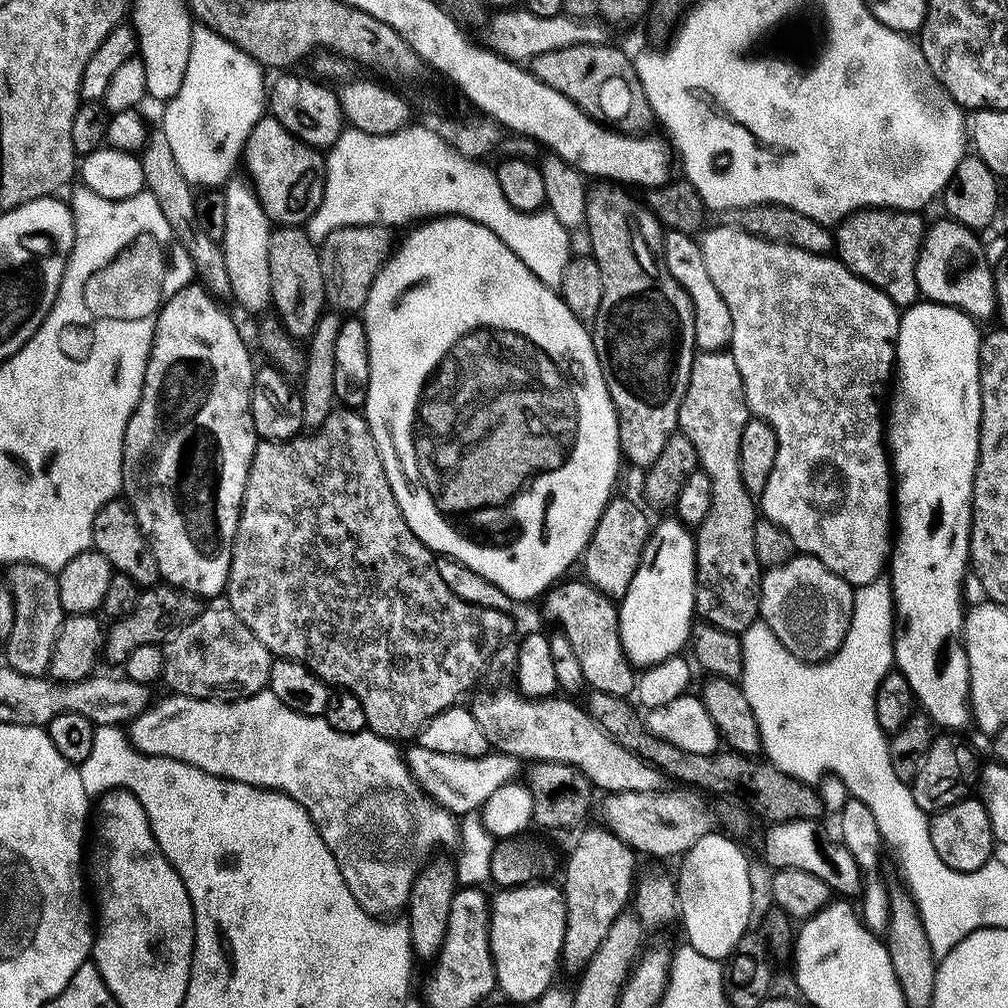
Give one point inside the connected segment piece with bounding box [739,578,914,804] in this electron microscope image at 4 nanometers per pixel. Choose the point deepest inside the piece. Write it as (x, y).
(816, 718)

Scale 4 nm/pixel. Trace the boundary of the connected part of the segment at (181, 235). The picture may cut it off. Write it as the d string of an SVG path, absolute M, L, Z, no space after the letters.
M154 128L149 131L148 140L144 144L144 149L140 153L144 185L147 188L158 206L162 209L162 214L166 217L166 222L170 223L172 233L176 236L176 240L183 246L187 252L187 256L191 258L193 273L201 284L208 289L217 299L226 300L232 296L230 278L226 273L226 262L223 247L214 239L207 237L197 225L196 201L195 193L192 192L193 185L191 181L185 178L183 167L176 159L176 151L170 146L169 136L166 135L162 128Z

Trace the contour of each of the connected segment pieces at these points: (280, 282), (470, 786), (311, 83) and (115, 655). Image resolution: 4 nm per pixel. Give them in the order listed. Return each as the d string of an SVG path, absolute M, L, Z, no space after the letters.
M276 226L273 227L272 237L270 238L270 296L271 303L273 307L277 307L277 315L280 317L281 323L284 325L284 328L289 334L299 340L307 339L311 337L313 329L316 328L316 323L322 315L322 311L325 305L325 288L324 288L324 279L322 278L322 270L320 269L320 250L317 244L317 241L312 240L308 237L307 231L300 226Z
M419 746L407 749L406 759L412 777L418 781L424 793L441 808L463 818L467 812L483 809L485 802L498 790L498 786L511 784L517 779L516 771L522 768L521 761L503 752L493 751L486 756L455 756L438 754L438 750L426 750Z
M280 74L276 81L271 81L270 91L266 96L266 104L270 109L270 115L278 118L290 134L294 134L302 142L306 142L311 148L327 150L334 141L345 131L346 121L344 111L340 105L340 97L332 92L327 83L321 82L311 75L288 76L292 74Z
M157 582L139 594L141 596L137 598L136 605L121 620L114 621L112 628L110 624L104 638L103 659L116 666L123 665L124 660L138 650L138 646L163 645L169 636L176 633L177 628L198 618L202 611L201 597L175 588L173 584Z

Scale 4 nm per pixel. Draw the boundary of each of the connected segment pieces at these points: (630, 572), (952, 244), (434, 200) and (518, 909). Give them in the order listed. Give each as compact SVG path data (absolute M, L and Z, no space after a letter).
M619 498L609 500L600 521L596 523L596 529L588 539L587 548L584 549L582 565L584 564L583 575L587 583L593 584L607 596L624 596L630 586L630 578L634 578L636 569L640 566L640 556L644 553L649 531L650 520L648 524L647 514L634 501Z
M941 218L940 221L937 222L936 225L929 227L927 232L924 234L923 244L920 246L920 253L917 255L916 262L916 276L917 276L917 290L919 295L923 297L925 301L934 303L934 304L945 304L946 306L950 306L951 308L957 308L958 310L962 310L968 316L971 316L973 320L977 322L983 322L983 320L988 320L997 315L998 309L996 306L996 277L994 275L993 269L990 267L990 260L988 264L988 256L984 253L984 248L980 245L980 240L975 231L971 228L967 228L966 226L962 226L956 220L949 220L947 218Z
M419 126L399 128L397 132L379 136L378 134L349 134L346 130L346 140L342 144L344 152L348 154L348 160L344 160L344 166L338 166L342 172L346 172L346 178L352 186L352 206L362 208L358 218L358 224L382 224L385 226L397 226L407 220L420 222L425 218L437 216L466 216L469 220L486 226L502 243L510 249L522 261L533 274L538 277L547 288L559 289L562 282L563 271L570 259L568 252L569 229L548 210L539 212L519 212L506 202L502 195L502 186L498 186L498 178L490 175L490 168L479 159L464 157L438 135L430 133Z
M529 882L515 886L504 886L490 900L490 954L496 971L496 986L508 1000L516 1004L531 1005L548 988L553 987L556 964L561 963L560 951L566 934L566 902L563 887L552 884Z

